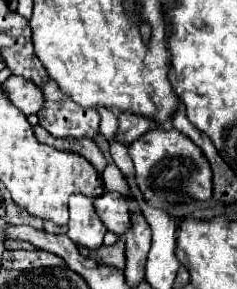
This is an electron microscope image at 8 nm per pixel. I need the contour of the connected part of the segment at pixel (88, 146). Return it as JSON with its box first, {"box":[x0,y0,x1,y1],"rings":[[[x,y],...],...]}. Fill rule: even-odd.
{"box":[33,125,107,173],"rings":[[[35,125],[33,131],[35,131],[35,137],[37,137],[41,143],[45,143],[45,145],[57,147],[57,149],[61,149],[61,151],[79,153],[79,155],[85,157],[89,163],[93,163],[93,167],[95,167],[99,173],[107,167],[107,161],[105,161],[103,153],[99,151],[99,147],[97,147],[91,139],[59,139],[59,137],[49,135],[41,125]]]}

